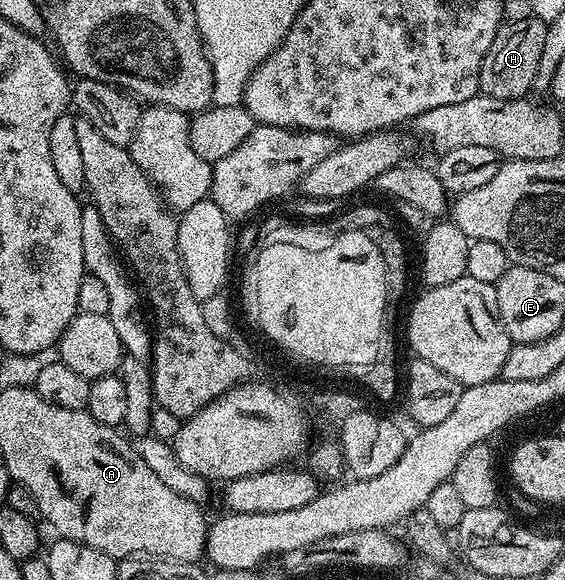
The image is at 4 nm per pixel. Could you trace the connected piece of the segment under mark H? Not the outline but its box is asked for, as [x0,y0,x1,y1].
[480,17,548,100]

